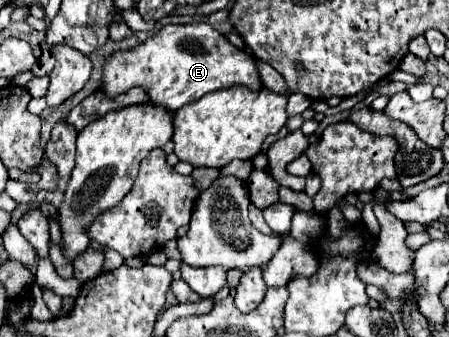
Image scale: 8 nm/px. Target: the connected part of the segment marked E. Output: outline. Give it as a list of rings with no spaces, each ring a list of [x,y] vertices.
[[[194,21],[188,25],[166,25],[136,49],[116,51],[104,65],[100,91],[120,95],[132,87],[142,87],[152,103],[178,111],[206,93],[228,89],[232,85],[244,85],[252,91],[260,91],[264,87],[254,55],[234,47],[208,23]]]

